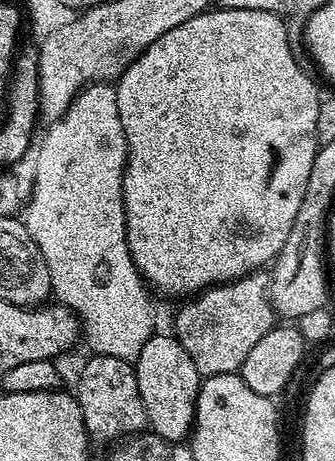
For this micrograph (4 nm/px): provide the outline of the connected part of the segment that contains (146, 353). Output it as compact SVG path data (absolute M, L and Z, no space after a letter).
M156 334L145 342L145 346L141 346L141 354L133 362L133 367L150 431L166 440L182 441L195 423L195 403L201 383L193 358L189 358L174 335Z

